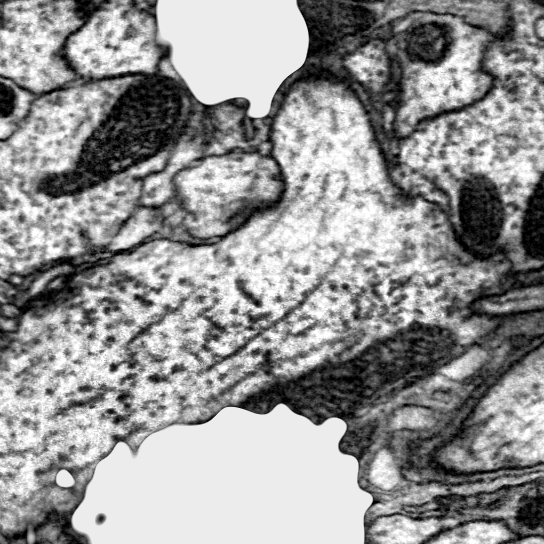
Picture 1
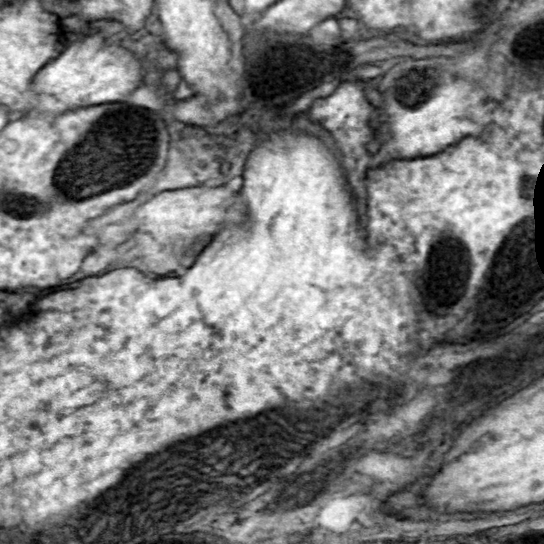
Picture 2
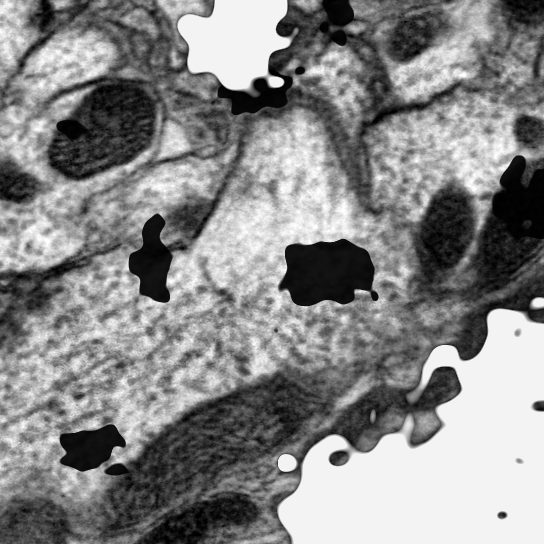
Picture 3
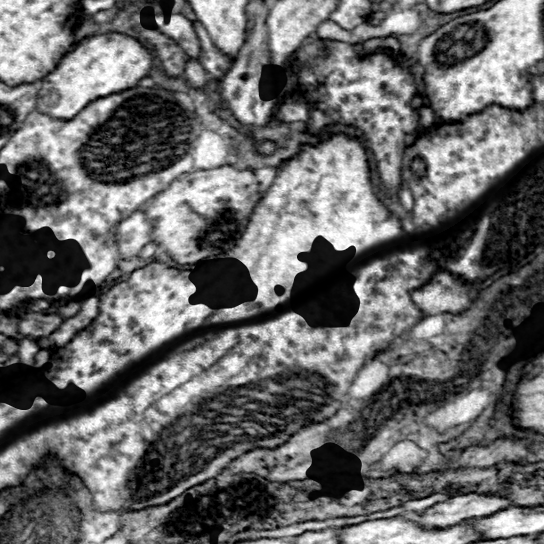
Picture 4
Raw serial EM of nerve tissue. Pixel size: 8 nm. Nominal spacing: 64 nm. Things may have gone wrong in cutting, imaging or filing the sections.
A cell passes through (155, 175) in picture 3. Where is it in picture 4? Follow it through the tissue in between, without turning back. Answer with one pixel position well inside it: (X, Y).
(201, 216)

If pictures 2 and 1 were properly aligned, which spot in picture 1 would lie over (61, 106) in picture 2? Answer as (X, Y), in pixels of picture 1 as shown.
(85, 82)

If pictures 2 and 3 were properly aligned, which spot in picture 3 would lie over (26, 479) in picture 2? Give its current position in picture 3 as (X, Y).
(48, 460)

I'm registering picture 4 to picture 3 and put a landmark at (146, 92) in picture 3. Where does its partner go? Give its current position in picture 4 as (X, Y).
(183, 102)

